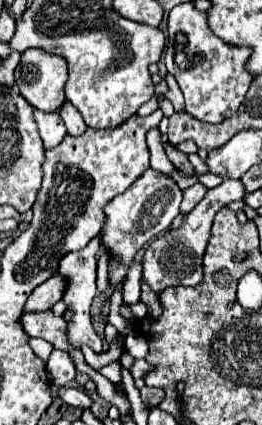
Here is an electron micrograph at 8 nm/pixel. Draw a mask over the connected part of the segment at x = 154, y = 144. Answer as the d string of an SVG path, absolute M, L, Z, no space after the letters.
M153 128L153 130L149 132L147 142L149 142L149 150L151 150L151 168L153 168L153 170L163 172L163 174L173 174L173 172L177 172L179 176L187 176L187 174L183 174L181 170L177 170L177 168L169 162L167 154L165 154L165 150L163 150L163 144L161 144L161 132L159 132L159 128Z

